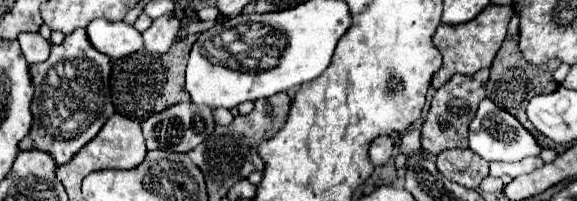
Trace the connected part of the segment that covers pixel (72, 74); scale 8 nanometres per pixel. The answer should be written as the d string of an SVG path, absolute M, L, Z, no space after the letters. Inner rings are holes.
M75 29L61 45L51 47L51 57L47 61L31 65L31 79L35 87L31 103L33 127L19 143L19 151L47 151L55 159L57 167L69 163L69 159L73 159L115 113L109 95L111 63L111 57L93 49L85 29Z

